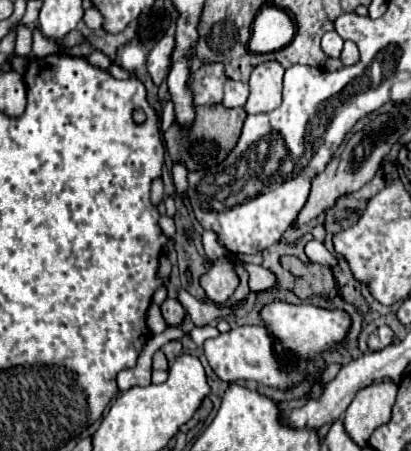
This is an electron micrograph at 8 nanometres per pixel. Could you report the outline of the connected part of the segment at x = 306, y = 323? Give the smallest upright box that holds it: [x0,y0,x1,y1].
[261,302,349,358]

